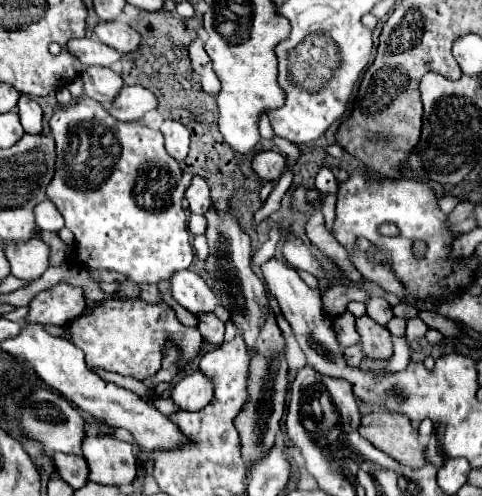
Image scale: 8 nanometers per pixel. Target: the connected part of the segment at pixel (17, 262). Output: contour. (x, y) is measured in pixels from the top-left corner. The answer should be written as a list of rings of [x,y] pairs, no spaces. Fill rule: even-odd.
[[[27,239],[27,241],[5,241],[3,249],[11,275],[19,279],[37,279],[47,269],[47,255],[49,247],[41,239]]]

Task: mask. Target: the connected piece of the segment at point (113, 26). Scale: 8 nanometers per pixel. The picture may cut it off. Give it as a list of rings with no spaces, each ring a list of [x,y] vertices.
[[[101,21],[95,25],[93,33],[101,43],[105,43],[121,53],[135,51],[141,41],[141,35],[133,27],[129,27],[127,23],[121,23],[121,21]]]

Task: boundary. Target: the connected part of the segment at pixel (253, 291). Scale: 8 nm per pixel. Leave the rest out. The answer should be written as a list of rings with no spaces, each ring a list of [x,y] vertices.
[[[213,203],[207,213],[207,245],[209,245],[209,257],[205,261],[205,271],[209,275],[215,275],[217,281],[221,283],[221,291],[217,293],[221,305],[229,311],[233,325],[239,329],[245,345],[249,347],[249,355],[251,355],[251,365],[249,365],[249,383],[247,383],[247,401],[241,409],[241,413],[235,417],[235,429],[239,431],[239,439],[241,439],[241,457],[247,465],[247,469],[251,469],[253,465],[257,465],[273,447],[277,441],[277,433],[279,433],[279,423],[283,417],[283,407],[285,407],[285,395],[287,395],[287,357],[285,357],[285,339],[283,333],[275,321],[275,315],[271,313],[269,305],[267,305],[267,297],[265,297],[265,287],[261,283],[261,279],[253,273],[251,269],[251,239],[245,233],[245,229],[241,227],[235,209],[231,209],[229,205],[223,209],[223,213],[217,209],[217,205]]]

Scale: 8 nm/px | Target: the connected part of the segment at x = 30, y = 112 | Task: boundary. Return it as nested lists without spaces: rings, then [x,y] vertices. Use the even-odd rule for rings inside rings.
[[[21,95],[19,103],[17,103],[17,113],[19,113],[21,125],[27,133],[39,133],[41,131],[43,111],[35,99],[31,99],[29,95]]]

